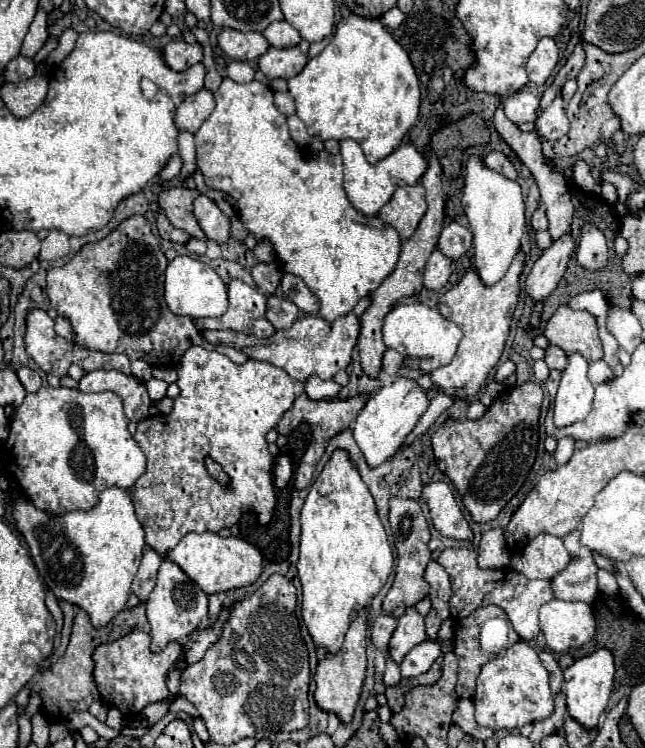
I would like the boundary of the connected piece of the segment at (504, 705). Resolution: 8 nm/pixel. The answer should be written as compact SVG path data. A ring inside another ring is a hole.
M518 641L510 649L506 649L504 657L496 655L490 663L482 667L478 677L476 695L476 723L482 727L498 729L520 729L528 723L542 721L554 711L554 695L548 685L548 673L538 659L538 653L526 645L526 641Z

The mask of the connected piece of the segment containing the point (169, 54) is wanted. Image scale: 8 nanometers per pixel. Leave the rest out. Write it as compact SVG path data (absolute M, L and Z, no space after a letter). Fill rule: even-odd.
M170 41L164 47L164 61L174 71L186 71L194 63L202 61L202 47L190 45L186 41Z

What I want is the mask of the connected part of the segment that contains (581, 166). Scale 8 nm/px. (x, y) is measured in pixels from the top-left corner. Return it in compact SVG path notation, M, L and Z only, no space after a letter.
M576 161L576 165L572 167L572 171L574 171L574 183L578 187L582 187L584 191L600 193L600 183L590 175L590 167L584 161Z

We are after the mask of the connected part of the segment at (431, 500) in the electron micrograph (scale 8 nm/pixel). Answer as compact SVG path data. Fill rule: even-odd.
M446 483L426 485L422 489L422 497L430 507L430 519L436 531L440 531L444 537L472 541L472 529Z

